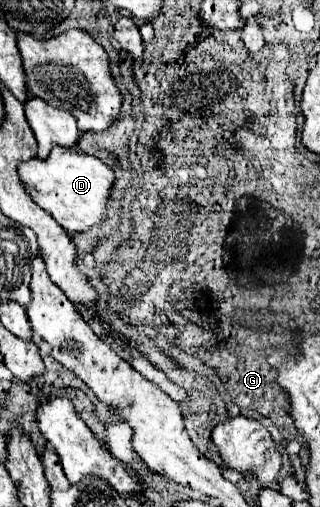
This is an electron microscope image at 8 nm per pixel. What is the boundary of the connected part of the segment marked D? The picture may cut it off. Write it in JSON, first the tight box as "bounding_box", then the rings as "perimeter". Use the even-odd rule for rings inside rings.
{"bounding_box":[19,146,115,234],"perimeter":[[[57,146],[57,150],[51,150],[47,160],[33,158],[19,164],[19,176],[33,200],[73,234],[85,232],[107,220],[105,214],[111,200],[111,188],[115,184],[115,172],[99,158],[79,150],[59,150]]]}

